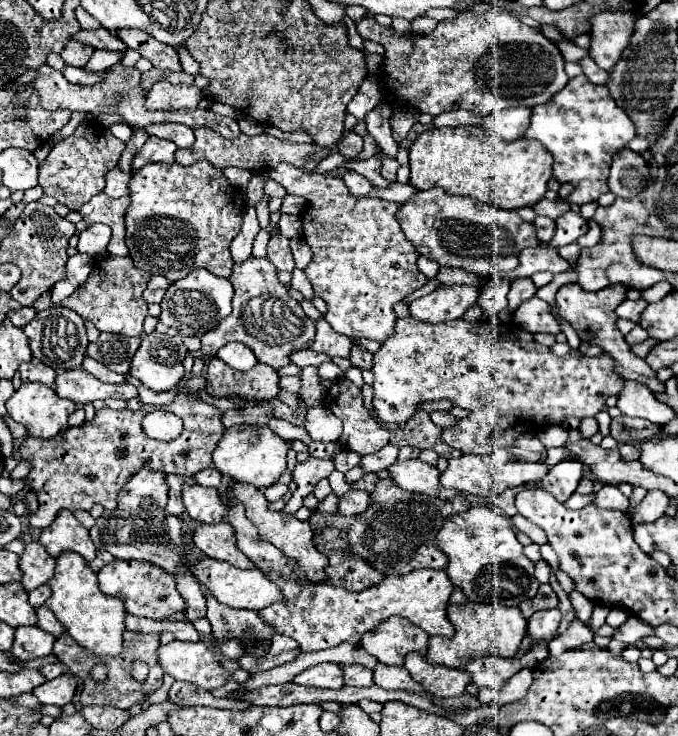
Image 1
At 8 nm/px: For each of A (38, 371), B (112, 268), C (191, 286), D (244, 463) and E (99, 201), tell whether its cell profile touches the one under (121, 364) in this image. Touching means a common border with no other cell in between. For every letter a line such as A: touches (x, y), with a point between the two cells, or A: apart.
A: apart
B: touches (120, 334)
C: apart
D: apart
E: apart

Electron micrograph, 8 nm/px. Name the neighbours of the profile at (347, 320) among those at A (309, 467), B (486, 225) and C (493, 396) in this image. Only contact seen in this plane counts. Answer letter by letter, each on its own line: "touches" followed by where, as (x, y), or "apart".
A: apart
B: touches (403, 232)
C: touches (392, 331)

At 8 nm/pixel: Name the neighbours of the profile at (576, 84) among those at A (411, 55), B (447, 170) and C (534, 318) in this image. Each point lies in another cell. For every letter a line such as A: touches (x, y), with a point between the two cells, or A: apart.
A: touches (552, 95)
B: touches (546, 148)
C: apart

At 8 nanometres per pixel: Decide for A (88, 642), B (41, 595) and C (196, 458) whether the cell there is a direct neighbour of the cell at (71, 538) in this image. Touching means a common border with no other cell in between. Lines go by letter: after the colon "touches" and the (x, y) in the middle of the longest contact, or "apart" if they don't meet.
A: touches (74, 552)
B: apart
C: touches (54, 518)

